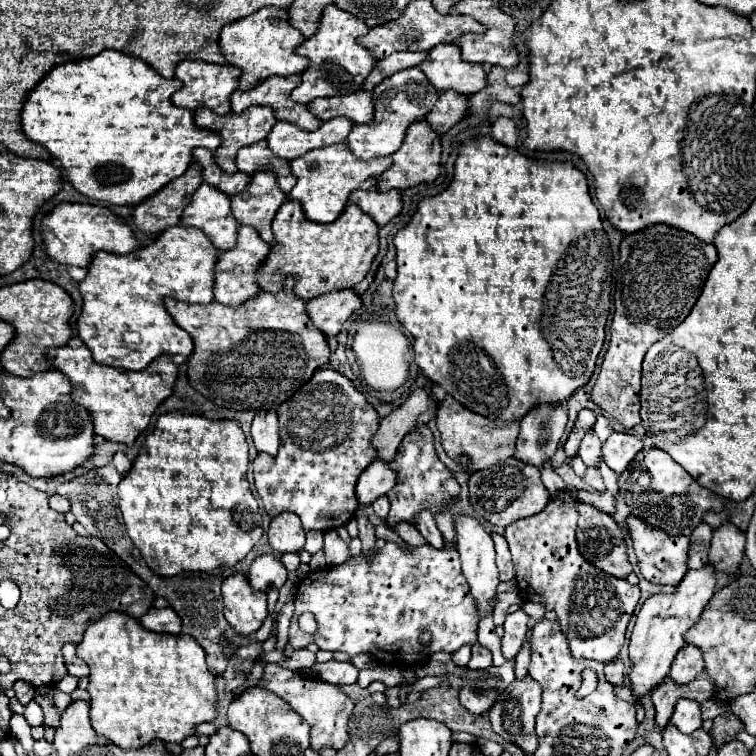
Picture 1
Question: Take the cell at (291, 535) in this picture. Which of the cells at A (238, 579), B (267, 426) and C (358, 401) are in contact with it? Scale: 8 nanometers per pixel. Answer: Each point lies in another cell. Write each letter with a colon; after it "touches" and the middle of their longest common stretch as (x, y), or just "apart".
A: apart
B: apart
C: touches (295, 515)

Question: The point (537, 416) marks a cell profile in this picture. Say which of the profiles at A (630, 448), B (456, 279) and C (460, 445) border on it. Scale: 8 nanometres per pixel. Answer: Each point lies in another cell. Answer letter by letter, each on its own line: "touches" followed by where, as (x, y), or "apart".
A: apart
B: touches (540, 404)
C: touches (517, 437)

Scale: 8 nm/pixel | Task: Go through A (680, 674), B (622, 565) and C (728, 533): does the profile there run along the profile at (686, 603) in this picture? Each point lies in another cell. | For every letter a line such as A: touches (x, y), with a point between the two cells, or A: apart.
A: touches (673, 660)
B: apart
C: touches (712, 565)

